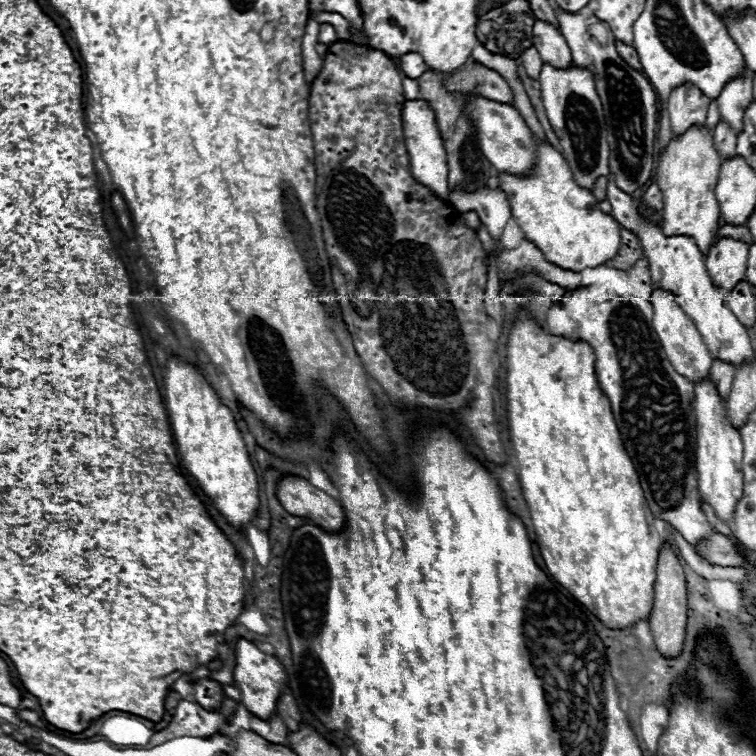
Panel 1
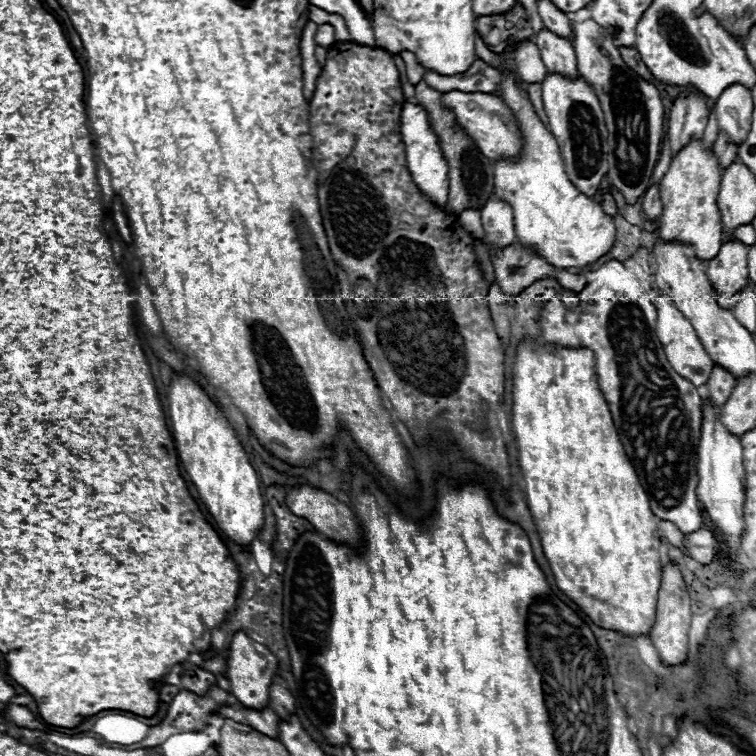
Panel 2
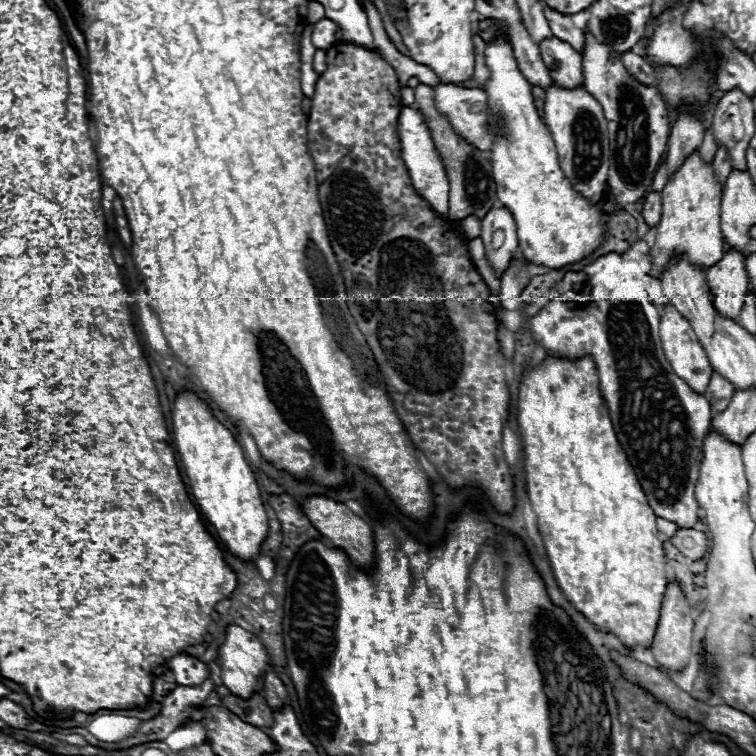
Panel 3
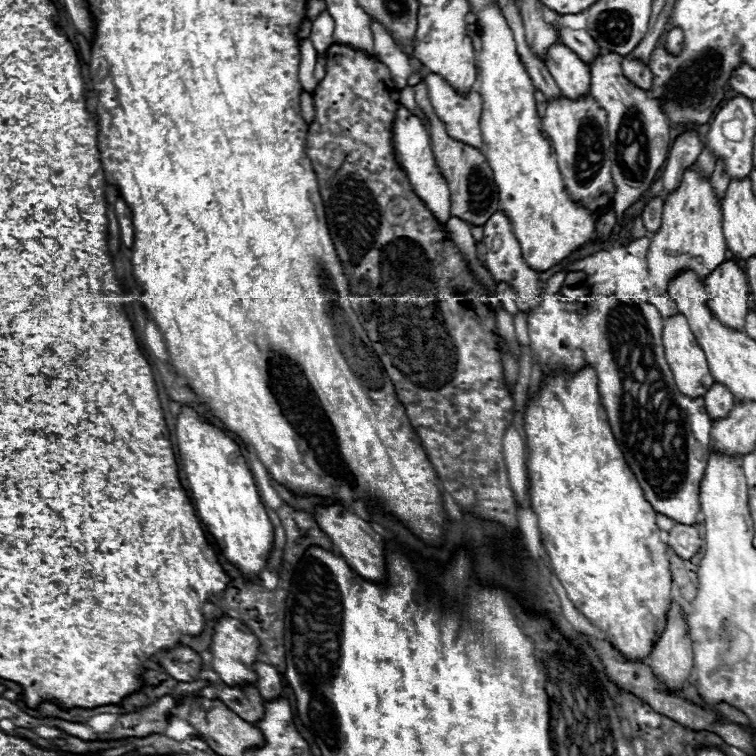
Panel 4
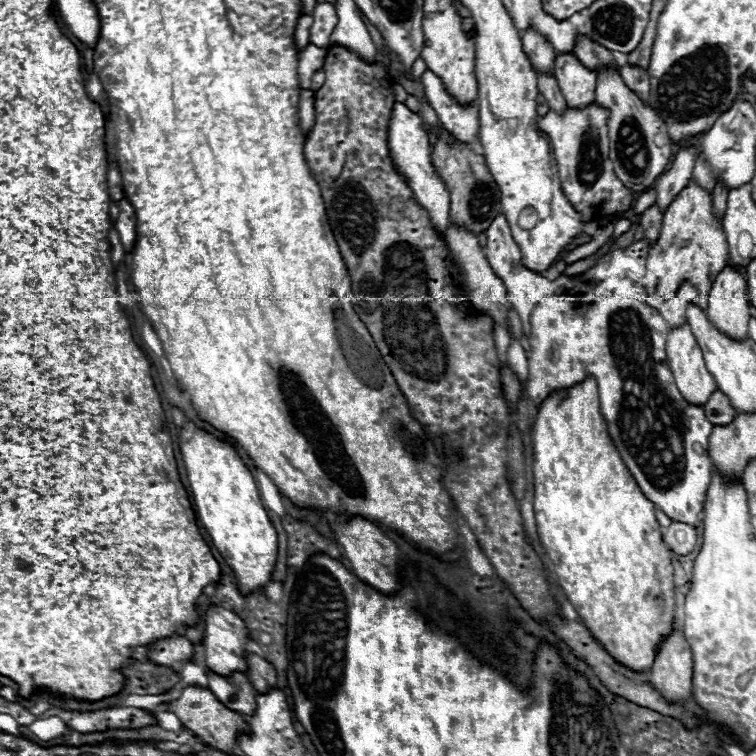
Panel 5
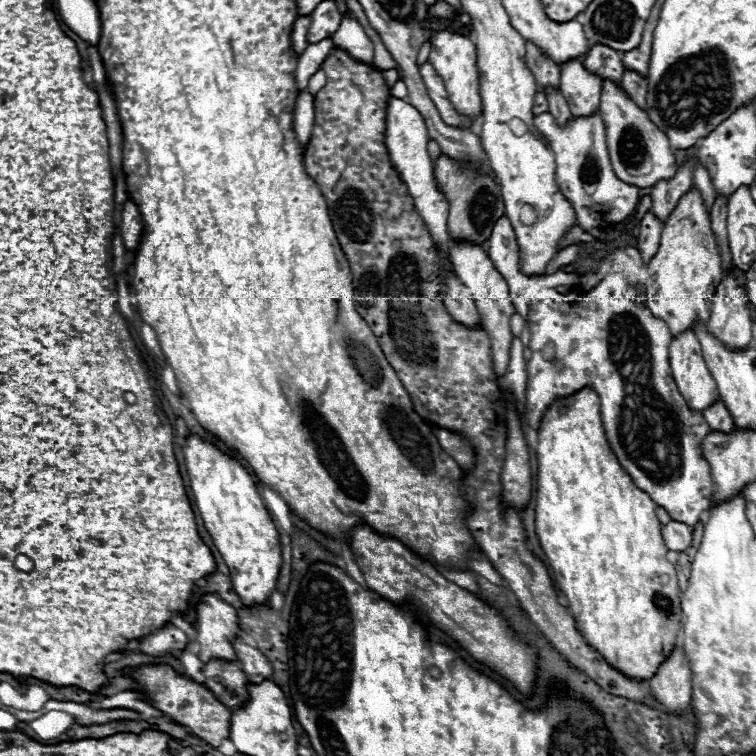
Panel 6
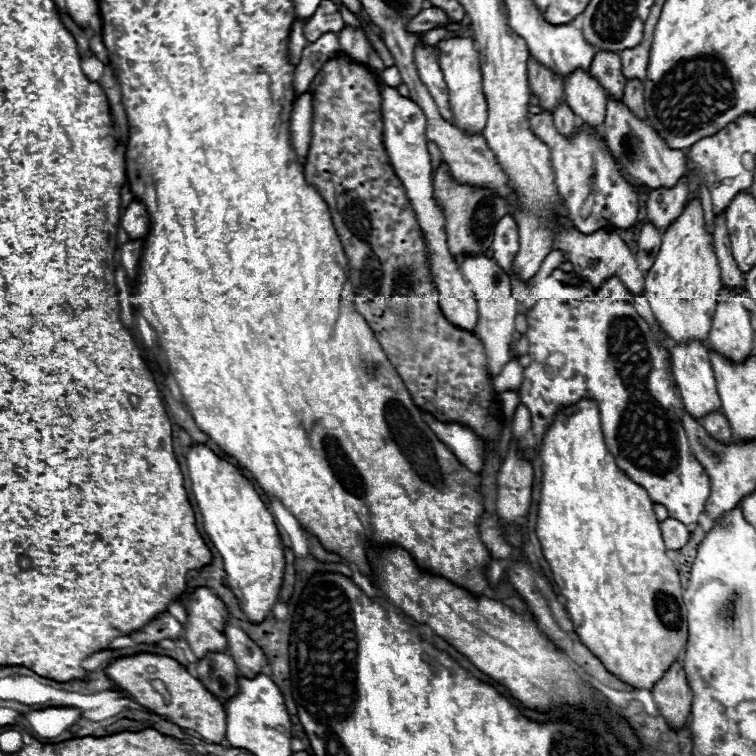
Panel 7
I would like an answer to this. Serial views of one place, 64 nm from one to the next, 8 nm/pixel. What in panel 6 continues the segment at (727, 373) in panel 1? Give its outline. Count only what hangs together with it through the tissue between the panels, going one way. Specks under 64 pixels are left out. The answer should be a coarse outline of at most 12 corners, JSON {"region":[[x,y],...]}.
{"region":[[722,400],[704,410],[712,432],[734,430],[732,416]]}

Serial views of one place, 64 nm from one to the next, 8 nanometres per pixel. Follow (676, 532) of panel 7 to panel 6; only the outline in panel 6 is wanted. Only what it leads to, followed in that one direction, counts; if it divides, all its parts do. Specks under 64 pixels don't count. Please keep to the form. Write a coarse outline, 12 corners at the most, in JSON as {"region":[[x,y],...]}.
{"region":[[670,520],[662,526],[668,550],[682,552],[690,546],[692,528]]}

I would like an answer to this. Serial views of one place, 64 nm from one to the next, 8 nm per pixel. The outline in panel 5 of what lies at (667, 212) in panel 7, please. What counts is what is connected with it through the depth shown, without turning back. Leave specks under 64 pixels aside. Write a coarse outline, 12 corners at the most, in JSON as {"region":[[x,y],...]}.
{"region":[[680,146],[654,184],[662,212],[688,186],[696,146]]}

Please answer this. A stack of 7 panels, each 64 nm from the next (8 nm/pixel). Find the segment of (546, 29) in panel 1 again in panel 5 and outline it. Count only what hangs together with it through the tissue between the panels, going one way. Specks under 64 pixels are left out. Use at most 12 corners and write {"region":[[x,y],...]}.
{"region":[[558,54],[554,78],[570,108],[596,100],[596,72]]}

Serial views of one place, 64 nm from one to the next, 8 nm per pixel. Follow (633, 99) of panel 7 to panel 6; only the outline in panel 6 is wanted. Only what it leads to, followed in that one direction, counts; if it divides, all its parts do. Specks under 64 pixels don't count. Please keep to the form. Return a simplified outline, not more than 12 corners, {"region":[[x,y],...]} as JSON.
{"region":[[626,70],[622,88],[640,108],[646,106],[648,80]]}

